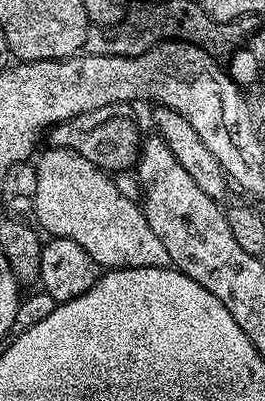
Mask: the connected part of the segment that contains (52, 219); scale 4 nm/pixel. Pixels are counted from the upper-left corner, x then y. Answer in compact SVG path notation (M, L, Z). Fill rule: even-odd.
M50 147L42 156L40 155L36 159L36 197L32 201L32 215L33 218L38 218L37 226L47 236L76 241L76 245L80 245L84 253L91 255L102 269L171 266L168 249L164 249L160 237L152 233L152 225L148 225L141 206L124 197L107 172L92 165L88 157L80 157L80 153L72 153L72 149Z

